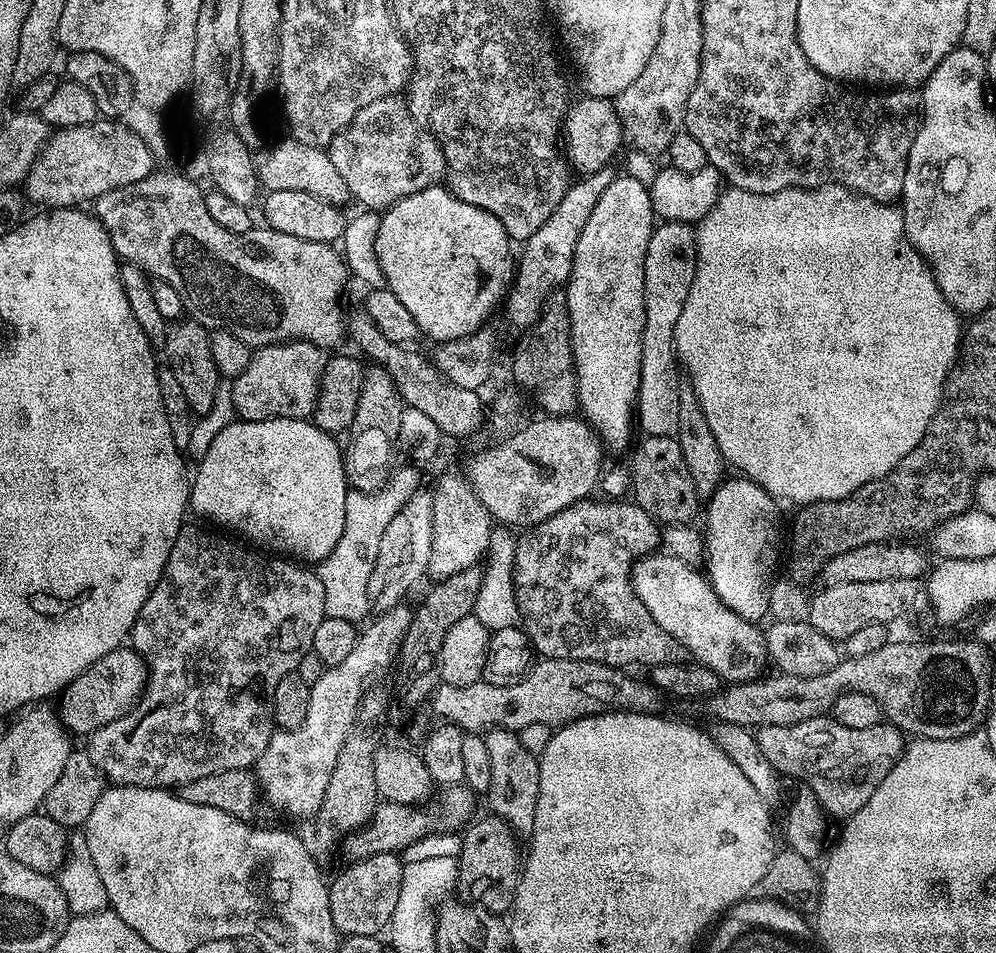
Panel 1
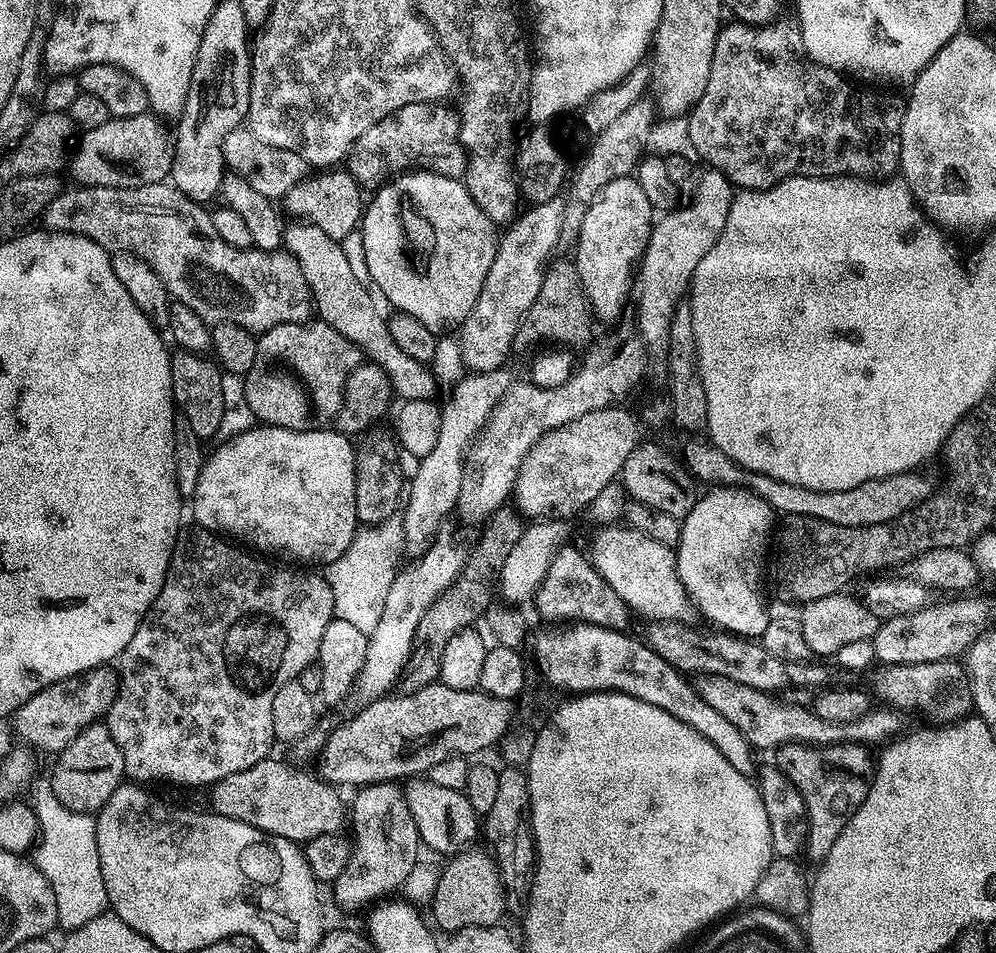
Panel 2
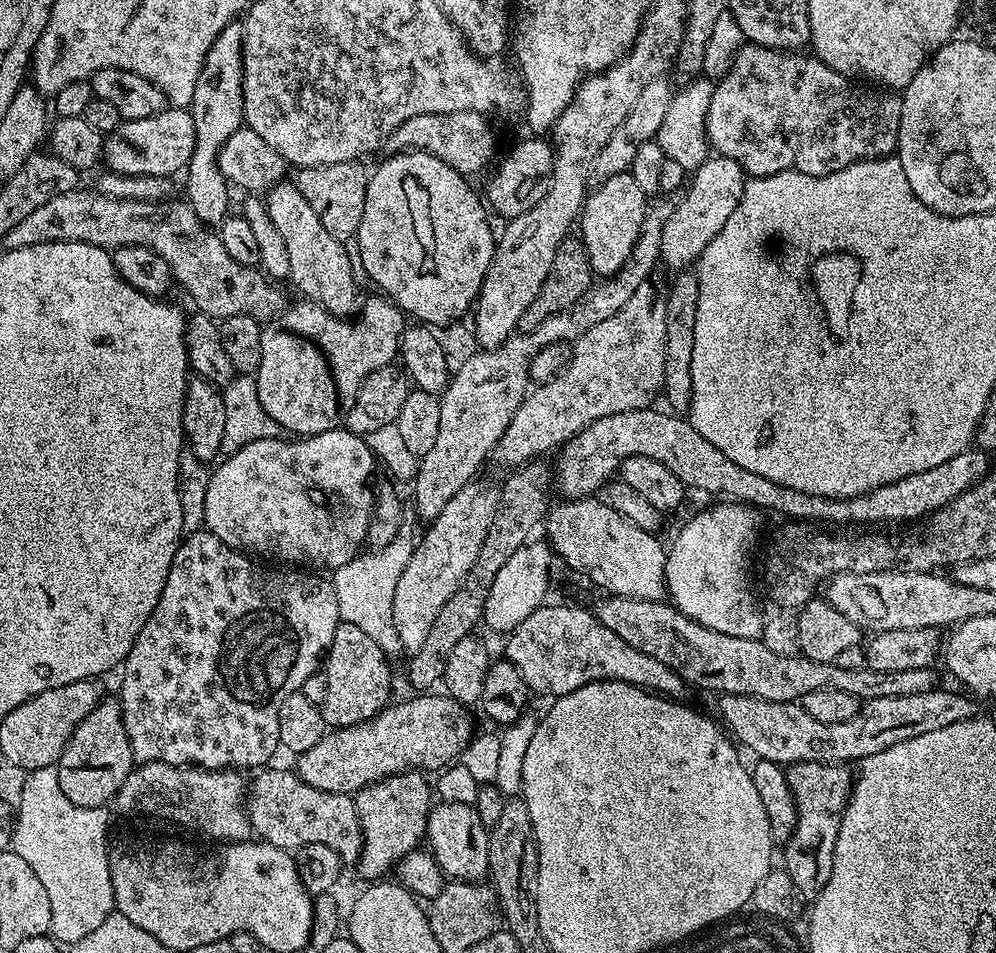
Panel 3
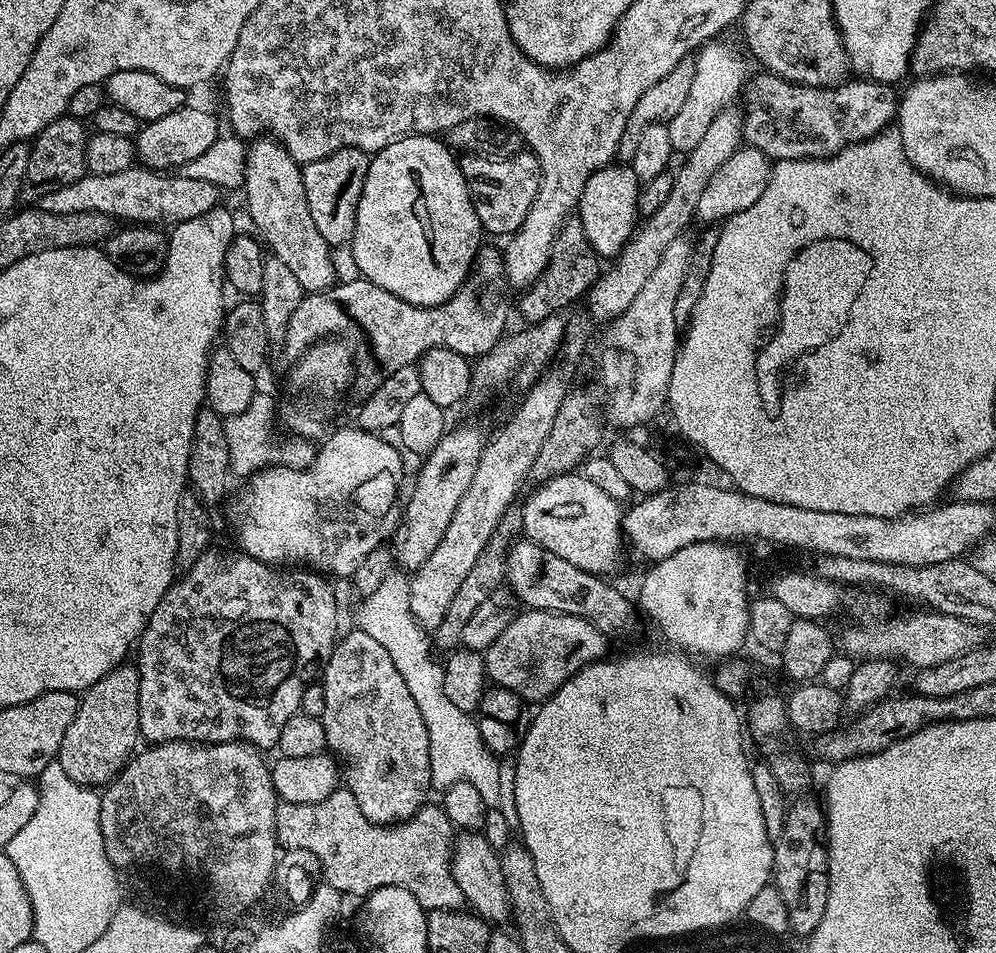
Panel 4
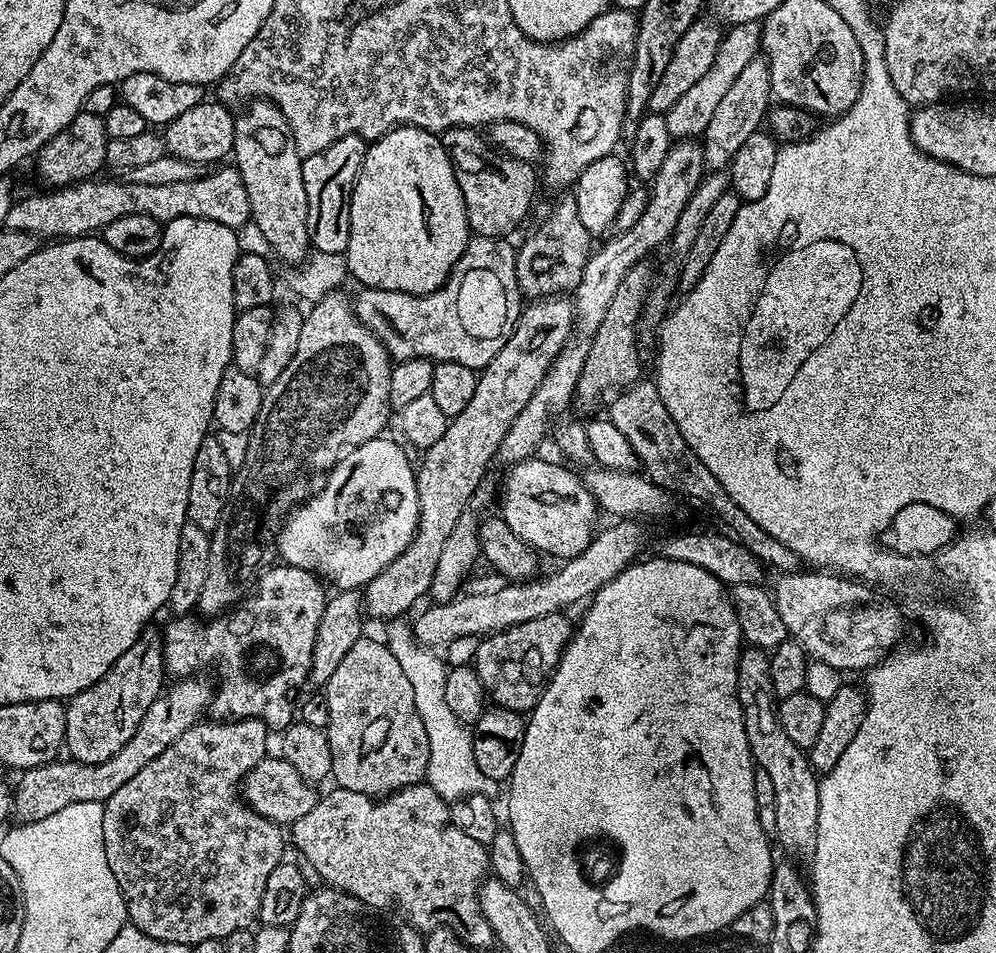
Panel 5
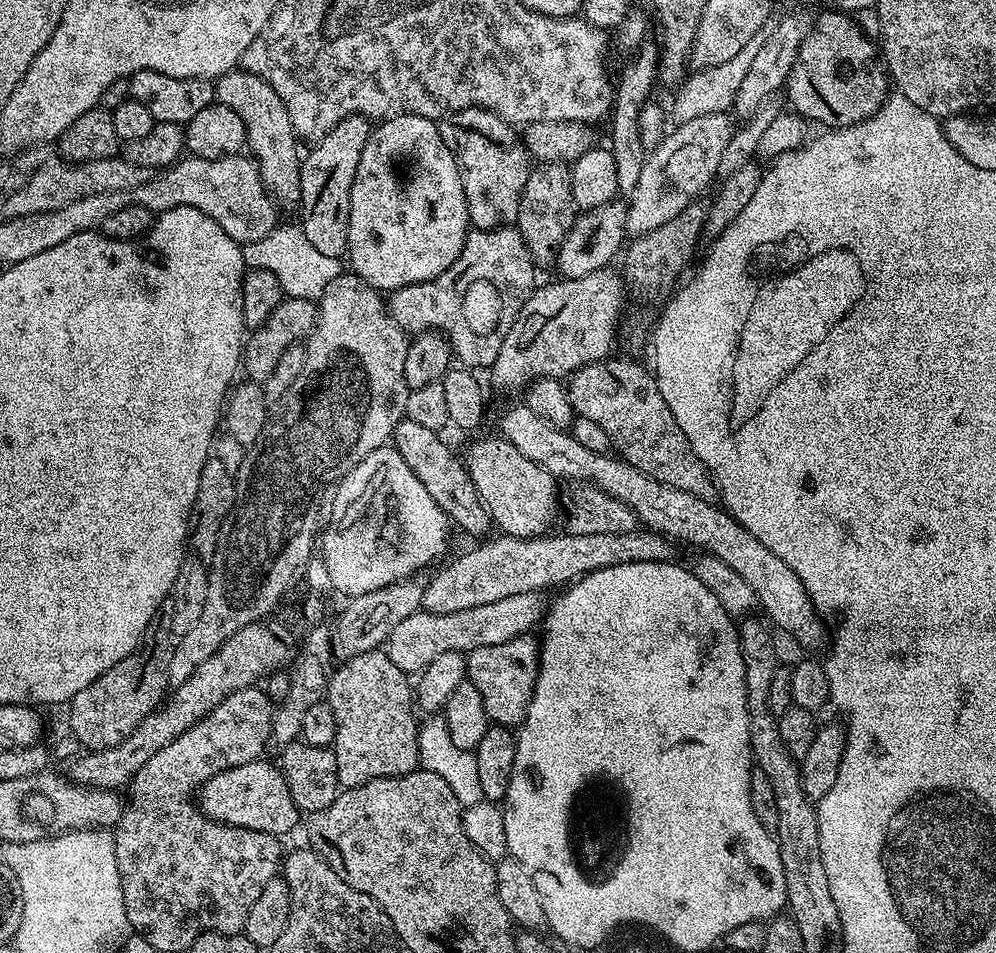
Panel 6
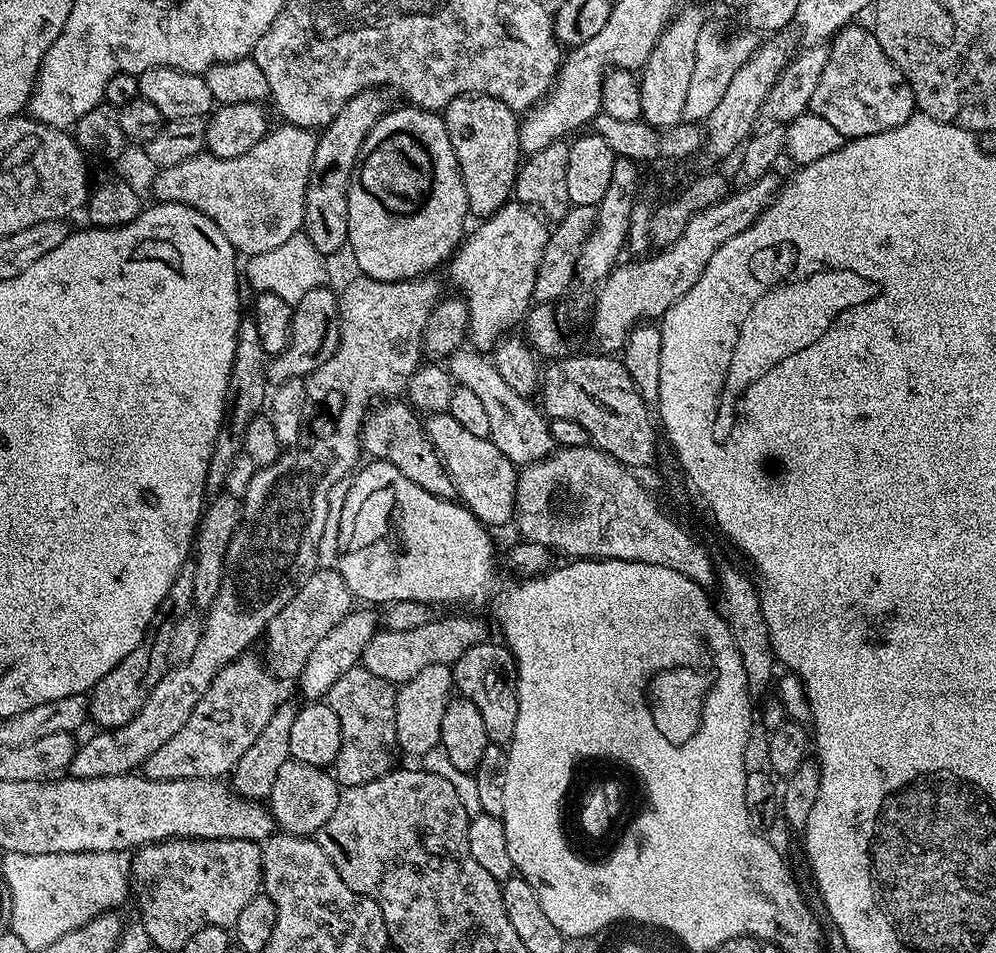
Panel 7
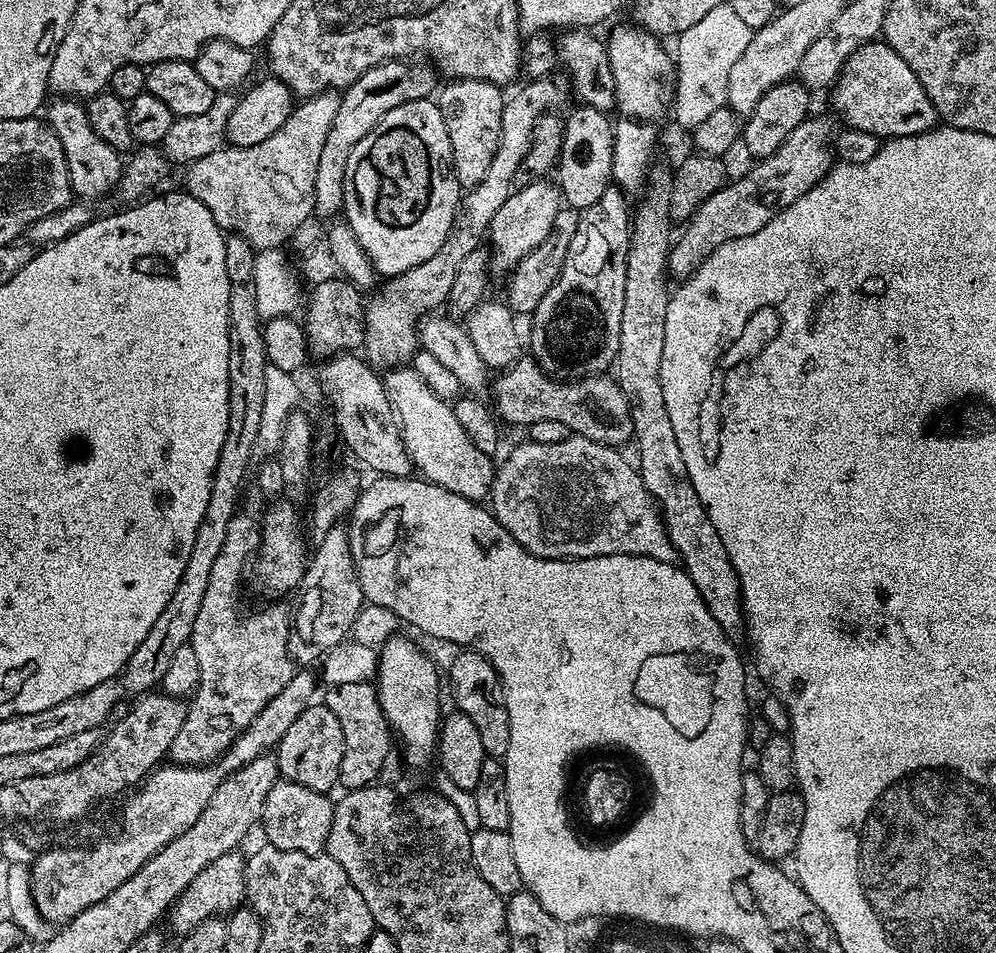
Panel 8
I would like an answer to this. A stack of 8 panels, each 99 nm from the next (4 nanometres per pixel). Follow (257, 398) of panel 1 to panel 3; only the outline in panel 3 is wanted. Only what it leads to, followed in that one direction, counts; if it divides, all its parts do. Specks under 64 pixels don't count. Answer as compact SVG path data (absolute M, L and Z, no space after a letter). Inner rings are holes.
M379 298L372 304L372 312L364 317L348 319L335 316L322 306L311 302L299 302L291 308L285 307L275 318L263 325L262 342L265 344L262 362L254 373L257 382L258 399L266 414L278 424L281 430L296 438L326 434L326 430L341 427L342 413L347 414L354 406L354 398L362 382L380 368L389 367L397 359L400 339L406 327L405 313L387 299ZM300 344L317 344L324 355L324 368L316 364L316 356Z

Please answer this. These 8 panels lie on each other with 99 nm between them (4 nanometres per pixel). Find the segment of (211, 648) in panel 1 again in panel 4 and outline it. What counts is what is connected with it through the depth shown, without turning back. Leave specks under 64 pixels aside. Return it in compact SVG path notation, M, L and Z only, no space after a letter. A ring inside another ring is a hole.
M209 550L203 552L196 561L173 583L172 587L166 590L166 594L162 598L162 602L158 602L158 606L154 610L154 614L150 614L150 618L144 627L144 633L138 641L138 652L140 648L140 661L138 667L140 670L140 685L138 686L138 718L140 719L140 735L147 741L149 745L166 744L175 740L188 740L191 744L225 744L231 740L245 740L246 743L252 744L258 749L269 750L275 749L282 738L282 726L286 726L286 722L290 722L292 716L300 712L300 703L302 702L302 694L309 684L313 683L321 675L322 666L328 663L332 649L336 647L338 639L338 631L336 632L336 596L332 593L332 588L327 584L323 575L317 574L311 570L281 570L279 567L263 564L260 560L255 560L252 556L243 554L235 554L236 556L228 560L228 556L224 552L215 552Z

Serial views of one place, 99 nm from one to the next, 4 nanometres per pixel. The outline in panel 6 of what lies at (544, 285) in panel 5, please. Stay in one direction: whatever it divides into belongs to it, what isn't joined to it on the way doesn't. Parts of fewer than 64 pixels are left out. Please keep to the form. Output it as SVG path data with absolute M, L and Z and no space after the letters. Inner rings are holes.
M537 163L529 171L526 186L522 186L522 198L515 222L515 227L519 228L537 265L551 265L555 261L556 251L566 238L570 226L576 221L577 215L571 167L567 163Z

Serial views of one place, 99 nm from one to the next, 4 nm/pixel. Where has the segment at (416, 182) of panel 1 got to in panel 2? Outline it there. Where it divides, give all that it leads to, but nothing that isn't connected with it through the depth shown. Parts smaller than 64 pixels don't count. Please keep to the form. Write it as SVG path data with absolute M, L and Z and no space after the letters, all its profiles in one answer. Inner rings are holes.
M414 102L382 118L382 122L374 122L374 126L370 126L370 130L366 130L366 134L362 134L358 142L354 142L346 157L346 170L356 179L361 189L375 190L389 180L419 168L460 180L468 165L468 153L464 151L464 143L460 141L460 117L446 105L444 102Z

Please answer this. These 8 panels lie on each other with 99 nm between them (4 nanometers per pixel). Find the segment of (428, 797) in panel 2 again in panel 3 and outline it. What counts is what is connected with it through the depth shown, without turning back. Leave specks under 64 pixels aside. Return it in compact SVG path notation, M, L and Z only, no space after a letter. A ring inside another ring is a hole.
M440 802L429 811L426 844L432 855L436 857L445 877L452 880L480 880L488 876L489 831L482 818L478 818L473 805Z

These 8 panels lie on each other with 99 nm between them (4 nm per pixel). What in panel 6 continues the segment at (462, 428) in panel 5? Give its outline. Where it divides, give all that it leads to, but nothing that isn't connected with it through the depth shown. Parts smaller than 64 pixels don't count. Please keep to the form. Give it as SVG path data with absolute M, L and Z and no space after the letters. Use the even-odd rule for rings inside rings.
M609 266L594 270L594 274L586 274L582 278L556 278L553 284L541 283L533 291L526 306L522 306L510 334L506 334L506 342L502 342L502 350L498 350L498 358L494 358L490 369L493 386L504 392L519 393L529 382L542 376L568 378L583 364L609 359L613 355L612 347L616 340L618 344L618 329L625 311L624 296L626 300L626 285L621 273L614 269ZM420 578L400 580L385 588L367 592L361 596L353 596L340 612L336 625L331 625L332 655L337 661L343 662L358 654L377 651L387 641L388 636L410 614L421 611L420 603L424 593L425 581Z

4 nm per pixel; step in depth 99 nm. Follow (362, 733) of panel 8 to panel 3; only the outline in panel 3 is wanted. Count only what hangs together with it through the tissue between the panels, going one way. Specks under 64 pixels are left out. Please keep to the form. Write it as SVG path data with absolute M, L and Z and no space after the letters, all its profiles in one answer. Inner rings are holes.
M341 622L334 630L334 642L330 642L328 654L324 658L322 671L326 678L326 698L322 705L325 725L329 729L345 728L360 724L363 720L374 718L383 708L389 707L390 699L388 695L392 692L392 672L388 669L389 657L370 638L370 634L365 634L363 630L358 630L358 626L350 626ZM420 770L399 772L384 780L366 786L355 793L356 813L364 832L364 848L356 861L355 871L360 871L364 882L376 882L387 877L406 854L421 847L428 831L428 814L434 804L434 792L425 773Z

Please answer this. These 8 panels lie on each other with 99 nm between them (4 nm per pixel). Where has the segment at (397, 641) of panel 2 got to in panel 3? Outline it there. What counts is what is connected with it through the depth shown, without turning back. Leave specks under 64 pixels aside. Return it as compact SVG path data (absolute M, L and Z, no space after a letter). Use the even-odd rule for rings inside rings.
M479 482L467 484L450 498L450 502L446 502L442 514L430 521L425 532L423 529L414 554L410 562L406 562L406 570L402 570L402 578L398 578L398 587L394 590L396 630L405 653L422 650L422 642L426 642L426 634L430 634L438 610L454 598L454 590L458 590L466 574L470 574L470 566L474 566L474 558L478 558L478 550L482 550L490 518L499 501L500 493L495 487Z

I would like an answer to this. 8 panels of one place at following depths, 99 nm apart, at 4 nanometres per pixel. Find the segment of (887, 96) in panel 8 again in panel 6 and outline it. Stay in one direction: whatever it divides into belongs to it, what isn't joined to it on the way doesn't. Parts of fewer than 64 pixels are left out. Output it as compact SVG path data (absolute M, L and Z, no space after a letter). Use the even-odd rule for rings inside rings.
M829 10L820 17L815 17L811 32L802 42L797 52L796 61L788 74L786 93L794 112L803 116L813 124L824 124L825 129L845 128L854 126L866 118L870 118L884 105L884 100L890 94L890 77L878 55L878 48L870 41L869 33L863 32L851 15L842 11Z

